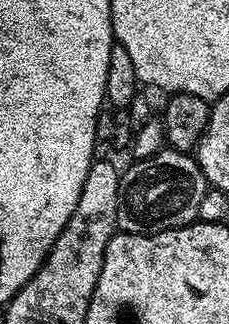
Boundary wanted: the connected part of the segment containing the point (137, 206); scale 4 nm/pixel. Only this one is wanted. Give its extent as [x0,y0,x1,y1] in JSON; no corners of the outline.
[116,149,210,235]

